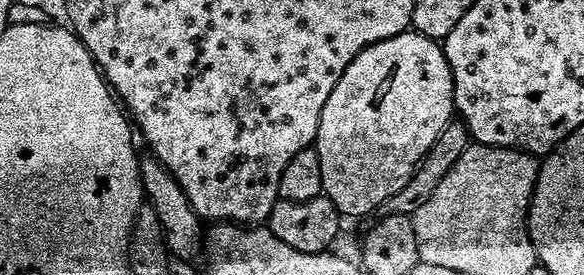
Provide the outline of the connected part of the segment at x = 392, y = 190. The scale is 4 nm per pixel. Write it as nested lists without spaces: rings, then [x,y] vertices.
[[[407,31],[364,47],[364,51],[360,51],[360,55],[356,55],[356,59],[352,59],[352,63],[348,63],[348,67],[344,71],[344,75],[340,75],[336,87],[332,87],[332,95],[328,95],[328,103],[324,103],[324,111],[320,111],[320,123],[312,147],[316,151],[316,155],[320,155],[320,179],[322,180],[323,194],[337,207],[339,214],[345,216],[347,213],[350,217],[366,217],[373,209],[381,210],[384,202],[392,195],[396,195],[396,191],[400,191],[400,187],[404,187],[404,183],[408,183],[408,179],[412,179],[412,175],[422,162],[423,155],[432,147],[432,143],[436,143],[440,131],[444,131],[444,127],[452,120],[455,113],[452,71],[448,67],[446,52],[442,50],[441,44],[435,38],[426,37],[417,31]]]

